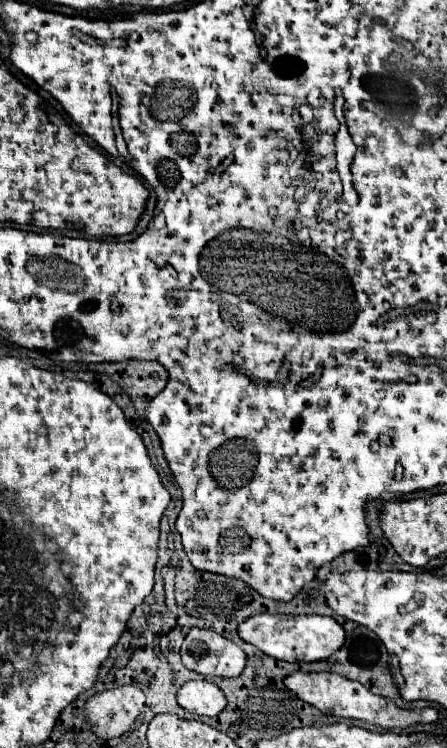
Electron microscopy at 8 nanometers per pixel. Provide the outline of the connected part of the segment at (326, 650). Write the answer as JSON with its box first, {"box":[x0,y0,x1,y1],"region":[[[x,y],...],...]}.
{"box":[238,614,344,662],"region":[[[254,614],[244,624],[238,626],[238,636],[260,648],[264,654],[284,660],[284,662],[316,662],[326,660],[344,644],[344,628],[332,618],[332,616],[284,616],[284,622],[280,614]]]}

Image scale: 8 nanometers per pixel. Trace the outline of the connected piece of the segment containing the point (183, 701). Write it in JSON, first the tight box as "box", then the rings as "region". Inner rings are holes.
{"box":[178,680,228,718],"region":[[[202,680],[202,682],[186,682],[178,690],[178,704],[192,714],[214,718],[228,706],[228,700],[214,682]]]}

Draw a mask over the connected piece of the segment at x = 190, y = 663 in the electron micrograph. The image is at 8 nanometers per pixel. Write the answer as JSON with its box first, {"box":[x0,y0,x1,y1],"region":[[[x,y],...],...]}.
{"box":[180,628,246,678],"region":[[[190,628],[180,652],[184,666],[204,676],[232,678],[240,676],[246,666],[246,654],[240,646],[204,628]]]}

